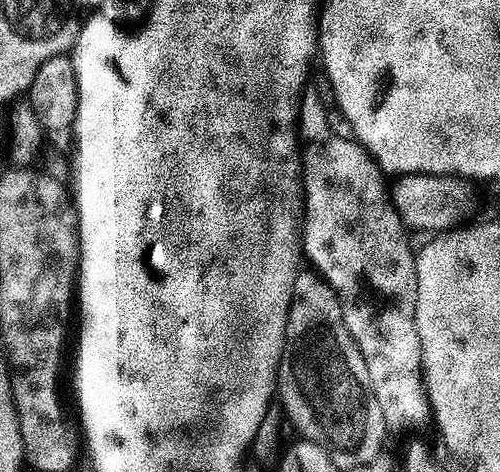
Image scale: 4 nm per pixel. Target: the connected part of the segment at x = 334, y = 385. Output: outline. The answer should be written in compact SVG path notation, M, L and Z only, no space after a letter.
M298 271L293 278L293 297L287 314L285 345L281 351L281 361L277 367L275 396L281 399L285 416L298 428L306 440L323 446L331 454L353 452L368 436L383 428L375 411L373 397L369 391L369 379L363 362L363 354L355 346L341 313L341 301L337 292L316 271Z

